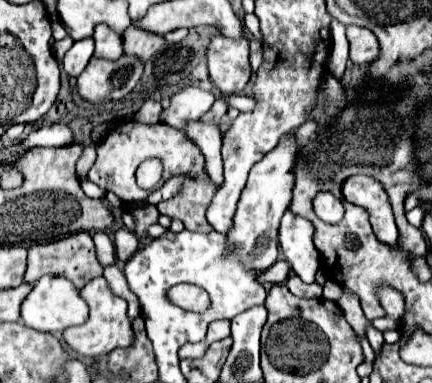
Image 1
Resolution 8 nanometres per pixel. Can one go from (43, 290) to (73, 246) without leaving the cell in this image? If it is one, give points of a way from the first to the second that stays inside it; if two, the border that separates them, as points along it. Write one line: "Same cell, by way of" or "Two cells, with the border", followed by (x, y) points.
Two cells, with the border (33, 285), (43, 276), (58, 276), (70, 280), (75, 285), (75, 288), (80, 291)

